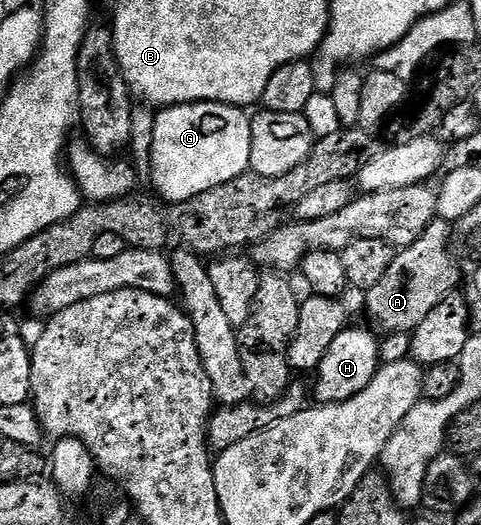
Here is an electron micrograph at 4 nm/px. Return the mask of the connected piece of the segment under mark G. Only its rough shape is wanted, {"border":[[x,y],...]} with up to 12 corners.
{"border":[[218,101],[162,108],[151,185],[192,201],[243,175],[251,117]]}

